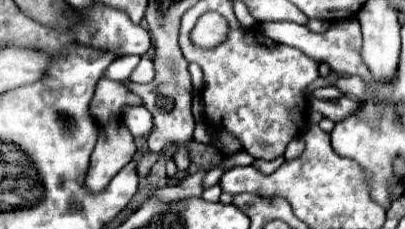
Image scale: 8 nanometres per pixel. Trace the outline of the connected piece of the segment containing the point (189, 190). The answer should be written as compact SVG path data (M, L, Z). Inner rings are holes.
M198 170L196 174L180 180L180 184L176 184L176 186L156 190L154 196L162 198L162 200L182 200L182 198L192 198L192 196L202 196L204 176L206 176L206 170Z

